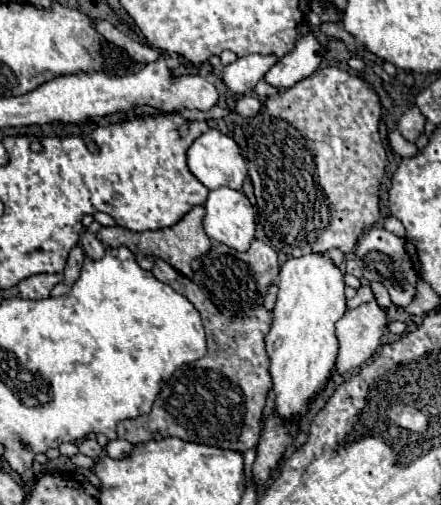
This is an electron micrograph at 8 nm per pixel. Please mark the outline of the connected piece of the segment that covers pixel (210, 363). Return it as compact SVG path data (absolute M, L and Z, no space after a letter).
M162 259L154 261L152 275L168 283L174 291L182 293L202 315L208 353L188 365L182 365L168 383L158 393L152 411L136 419L126 419L118 425L118 437L136 445L154 437L180 437L184 441L194 441L202 445L212 445L220 449L232 449L244 453L254 449L262 433L262 411L266 405L266 395L272 387L268 373L268 355L264 349L264 337L270 331L272 311L264 305L244 311L230 313L218 309L196 283L176 271Z

